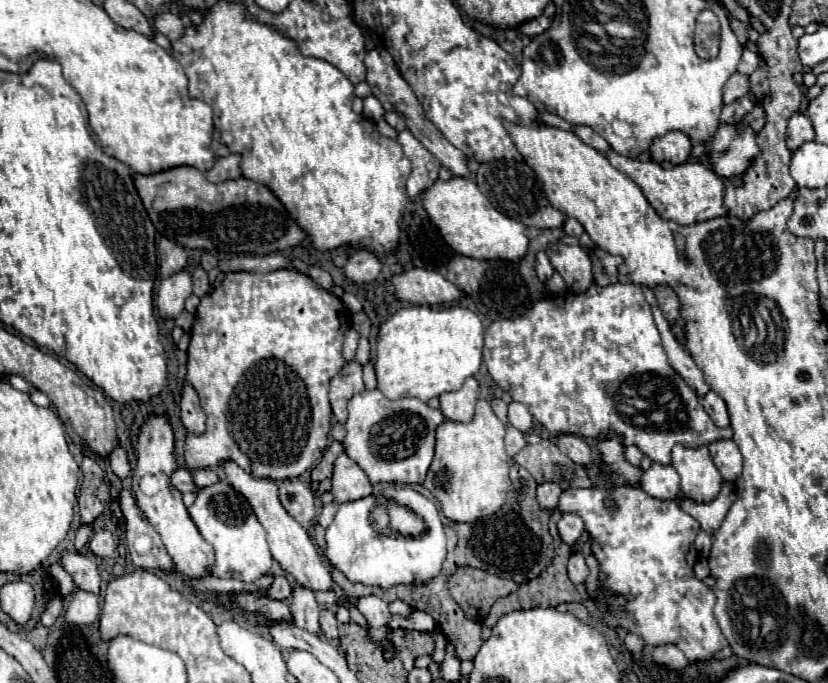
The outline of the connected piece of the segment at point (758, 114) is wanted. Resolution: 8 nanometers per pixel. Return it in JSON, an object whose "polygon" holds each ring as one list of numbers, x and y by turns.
{"polygon":[[757,104,741,122,743,124,749,124,749,126,753,126,753,130,761,132,761,128,765,126,765,110,763,110,763,106]]}

